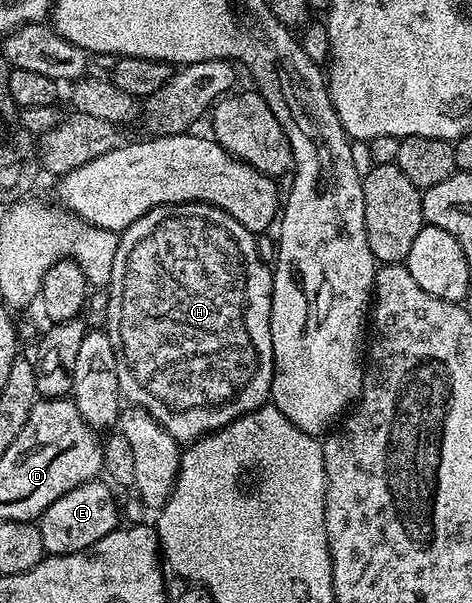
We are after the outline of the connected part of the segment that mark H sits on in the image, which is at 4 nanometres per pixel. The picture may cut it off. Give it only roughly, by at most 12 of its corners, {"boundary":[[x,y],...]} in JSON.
{"boundary":[[211,204],[118,237],[119,391],[179,442],[270,400],[269,263]]}

